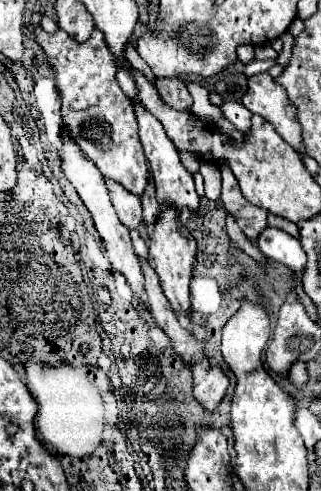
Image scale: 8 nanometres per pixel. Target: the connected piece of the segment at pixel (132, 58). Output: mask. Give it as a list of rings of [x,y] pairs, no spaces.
[[[128,42],[126,44],[126,48],[124,48],[124,58],[128,60],[128,64],[132,66],[132,68],[136,68],[136,70],[140,70],[152,84],[156,82],[156,78],[154,78],[154,74],[152,74],[152,70],[146,66],[146,62],[140,58],[140,54],[136,52],[136,48],[134,48],[134,44],[132,42]]]

